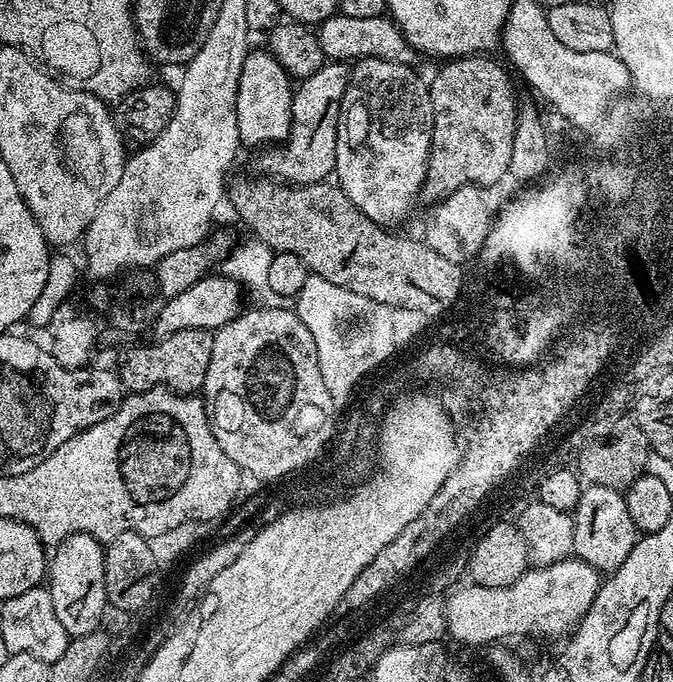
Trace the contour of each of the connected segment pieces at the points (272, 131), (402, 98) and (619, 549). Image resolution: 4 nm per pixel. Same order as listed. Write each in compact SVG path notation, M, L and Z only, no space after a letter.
M249 51L242 65L237 92L238 134L245 149L275 146L292 135L293 91L294 84L288 72L270 51Z
M380 57L357 59L351 65L348 78L348 90L340 103L334 180L338 187L346 194L346 198L350 198L350 202L354 202L354 206L358 206L358 210L362 210L362 214L366 214L366 218L370 218L373 222L381 226L400 224L411 214L412 207L416 204L416 199L418 201L421 199L424 180L428 176L428 159L430 158L430 150L432 149L432 131L434 130L434 102L430 102L430 94L428 93L429 85L415 70L415 67L407 64L386 61Z
M590 486L580 489L578 506L572 512L574 522L575 559L594 566L601 574L610 574L622 562L626 562L626 554L634 550L638 533L634 526L634 518L630 518L630 510L626 506L626 495L619 488L610 486Z

